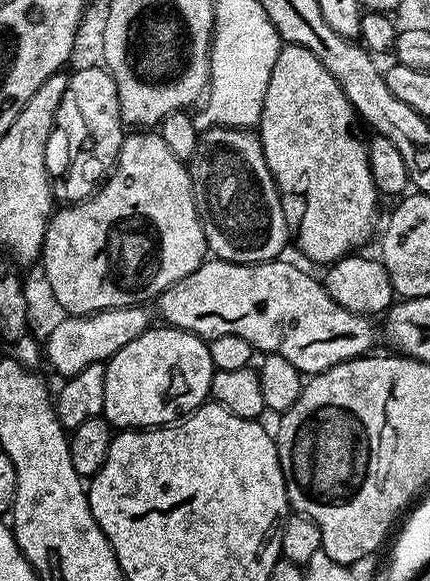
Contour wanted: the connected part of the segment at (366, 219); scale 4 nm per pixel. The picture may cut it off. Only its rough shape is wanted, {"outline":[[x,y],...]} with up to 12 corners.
{"outline":[[304,46],[278,51],[256,125],[298,248],[370,240],[380,193],[356,113]]}

